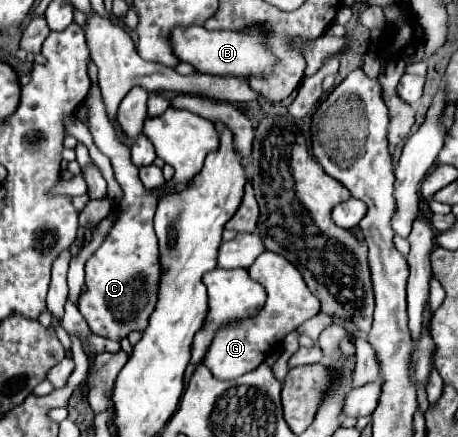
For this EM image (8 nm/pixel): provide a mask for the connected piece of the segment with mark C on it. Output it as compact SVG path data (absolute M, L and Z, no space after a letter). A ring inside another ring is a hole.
M97 85L91 87L85 103L89 105L89 131L99 151L111 159L115 179L123 189L123 201L117 207L119 215L113 229L85 265L87 291L79 297L79 311L95 335L119 341L127 337L129 331L143 331L155 307L155 291L159 285L159 249L153 231L153 215L161 195L143 187L137 167L131 163L129 149L115 139L115 131L107 119Z

